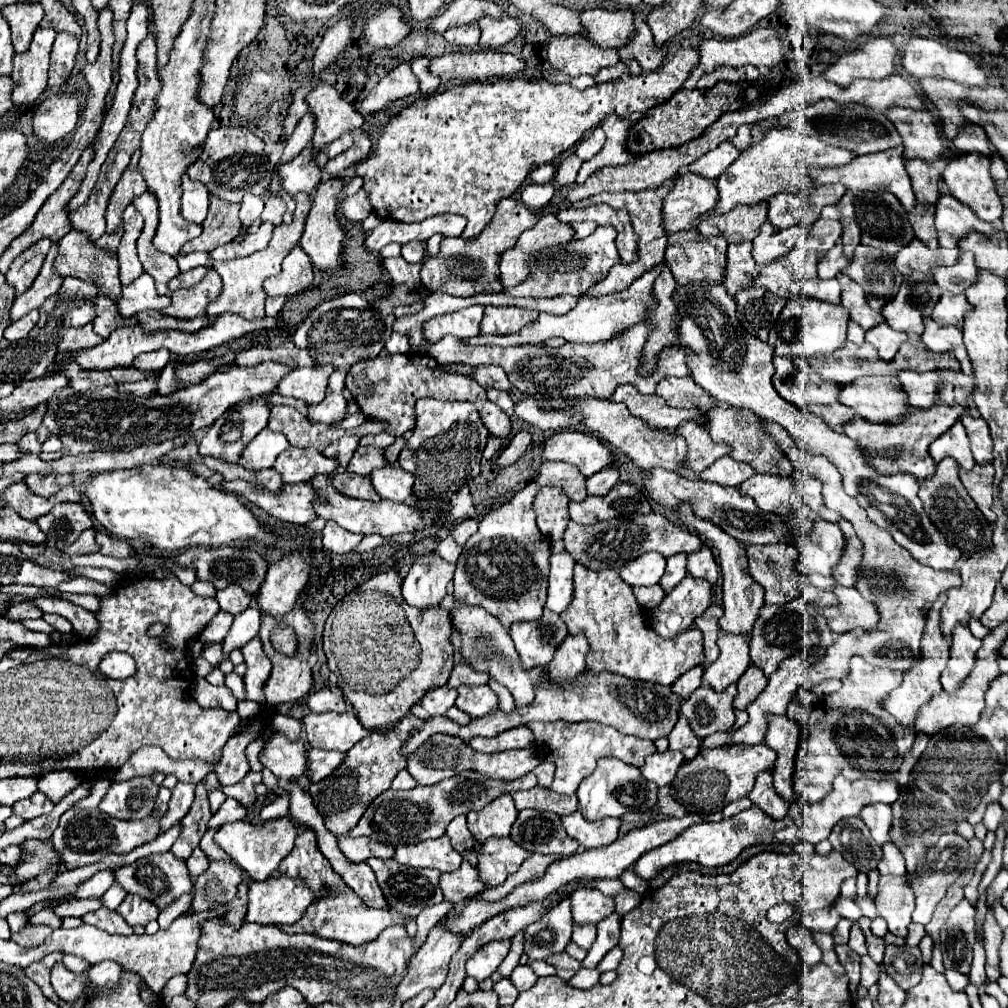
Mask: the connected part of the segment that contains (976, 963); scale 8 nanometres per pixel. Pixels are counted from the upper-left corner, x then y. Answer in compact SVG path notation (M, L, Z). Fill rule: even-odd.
M976 937L976 945L974 945L974 961L972 961L972 971L970 971L970 981L980 985L986 981L986 971L984 971L984 961L986 961L986 955L984 955L984 945L978 941Z

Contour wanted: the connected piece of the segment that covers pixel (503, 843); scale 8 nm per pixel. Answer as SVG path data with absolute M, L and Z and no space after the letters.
M510 837L504 839L488 839L484 843L484 851L478 859L478 871L480 871L480 879L488 885L500 885L506 881L508 875L516 873L522 865L522 861L528 857L530 853L524 851L518 843L512 843Z

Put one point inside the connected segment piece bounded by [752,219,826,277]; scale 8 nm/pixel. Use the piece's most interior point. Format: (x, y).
(771, 243)

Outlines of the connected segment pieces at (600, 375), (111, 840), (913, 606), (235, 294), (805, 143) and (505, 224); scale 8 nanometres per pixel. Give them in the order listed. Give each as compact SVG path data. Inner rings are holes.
M642 321L634 327L628 327L628 331L604 341L604 343L564 343L562 347L542 347L542 345L524 345L524 347L468 347L466 341L446 335L440 339L440 343L430 345L428 355L434 357L440 365L446 363L466 363L466 365L500 365L510 383L520 389L522 393L530 395L548 395L552 399L560 397L600 397L610 399L614 389L618 385L636 385L640 393L652 395L656 381L664 379L668 375L686 377L690 375L688 365L684 359L688 357L688 351L680 347L678 343L664 347L660 351L658 367L652 371L652 375L640 375L640 363L644 345L648 341L648 335L652 331L652 323Z
M160 787L154 813L140 821L116 821L116 819L104 815L100 809L68 809L60 817L60 827L52 835L52 843L54 843L56 851L60 851L60 859L64 859L64 863L68 863L68 871L84 867L84 865L92 865L92 863L96 863L96 859L102 859L108 853L130 853L132 849L140 847L144 843L150 843L158 837L160 819L164 817L164 811L168 809L170 797L172 797L170 789Z
M812 457L808 463L808 471L824 483L822 495L824 495L826 507L838 511L844 519L848 519L854 525L858 537L862 539L864 563L860 565L860 571L858 571L856 589L866 599L874 601L880 611L880 623L876 629L872 629L872 631L854 629L844 635L836 635L834 645L828 647L828 651L826 651L820 673L824 677L840 679L840 671L846 667L846 663L850 661L852 655L860 655L866 659L882 657L884 667L906 671L908 663L916 663L920 659L920 637L922 637L928 609L938 599L938 595L946 593L950 587L960 587L960 575L956 571L936 571L932 567L924 567L918 561L914 561L912 555L908 551L904 551L892 539L892 535L888 531L884 531L882 527L876 527L876 523L872 523L868 519L866 511L852 497L848 497L844 493L842 475L826 457ZM884 585L888 585L886 593L884 593Z
M296 205L294 221L290 225L274 227L274 235L272 235L272 239L270 239L270 243L268 243L268 247L264 251L256 251L256 253L248 255L246 259L214 261L212 267L224 279L224 287L222 287L220 297L212 305L208 305L208 309L206 309L208 317L216 317L216 315L222 315L222 313L234 313L234 315L240 315L240 317L244 317L248 321L264 317L264 301L266 301L264 281L280 273L282 259L300 241L300 235L304 231L304 221L306 221L308 211L310 211L310 205Z
M770 129L764 139L756 147L744 149L738 159L718 177L718 193L720 199L712 209L714 215L728 213L736 205L758 205L772 195L782 193L802 193L804 189L814 187L810 177L812 167L844 167L856 159L854 151L828 145L818 137L810 137L806 133L796 133L794 129Z
M506 197L496 205L496 213L492 221L484 227L484 231L468 241L462 237L444 237L440 245L440 253L436 259L426 259L420 271L424 287L430 291L442 291L454 297L472 297L476 293L494 293L504 291L496 273L494 263L498 255L504 251L504 247L510 247L510 241L516 241L522 231L534 227L538 221L538 215L530 211L522 201L516 201L516 197Z

